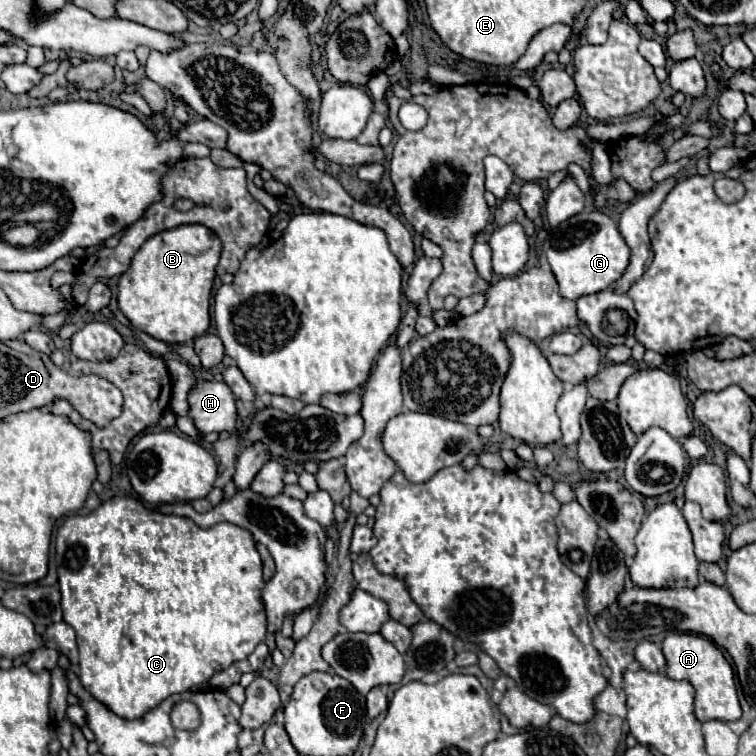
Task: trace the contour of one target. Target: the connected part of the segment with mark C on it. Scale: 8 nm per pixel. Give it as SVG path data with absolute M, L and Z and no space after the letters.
M114 496L102 502L94 512L86 516L68 516L56 532L56 566L58 566L58 588L62 594L64 622L76 630L78 650L80 650L80 682L82 686L104 706L108 706L116 716L126 720L136 720L160 704L170 694L192 690L194 686L204 686L208 680L230 664L244 660L266 636L266 618L260 602L262 588L262 562L256 552L254 540L248 530L234 524L222 522L212 528L200 528L186 516L164 514L160 510L148 508L132 496Z

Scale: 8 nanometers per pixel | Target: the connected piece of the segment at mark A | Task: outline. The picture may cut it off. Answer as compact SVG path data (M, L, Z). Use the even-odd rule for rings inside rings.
M668 634L662 644L664 656L668 660L666 676L672 680L688 680L696 690L696 718L700 722L706 720L738 720L742 716L736 684L734 684L734 670L730 662L724 658L722 650L708 638L698 634Z

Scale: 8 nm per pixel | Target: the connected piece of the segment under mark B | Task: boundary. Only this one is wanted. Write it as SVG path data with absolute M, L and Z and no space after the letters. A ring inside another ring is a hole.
M182 224L150 236L118 280L118 308L130 324L166 344L202 336L210 326L210 292L222 242L202 224Z

